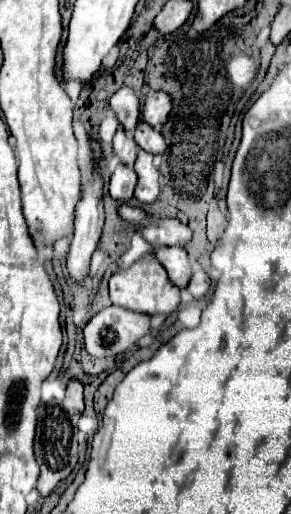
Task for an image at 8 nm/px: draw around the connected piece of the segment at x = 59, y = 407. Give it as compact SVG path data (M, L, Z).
M75 379L67 385L63 401L51 401L39 409L39 423L35 435L35 457L41 467L37 489L41 495L49 495L61 479L65 479L77 465L77 421L83 413L83 385Z

